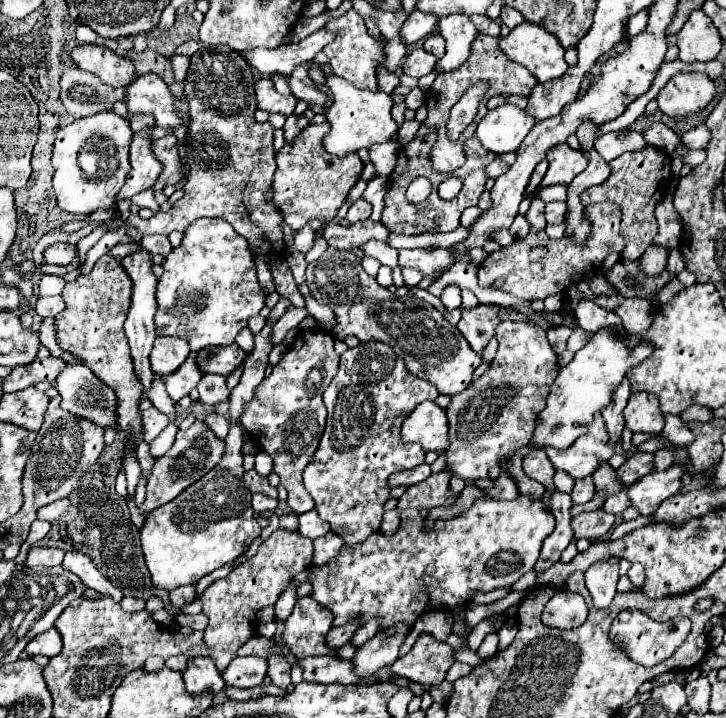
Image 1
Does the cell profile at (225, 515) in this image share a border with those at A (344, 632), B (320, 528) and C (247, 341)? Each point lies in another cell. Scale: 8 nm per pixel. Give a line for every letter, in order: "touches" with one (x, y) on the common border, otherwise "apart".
A: apart
B: apart
C: touches (254, 344)

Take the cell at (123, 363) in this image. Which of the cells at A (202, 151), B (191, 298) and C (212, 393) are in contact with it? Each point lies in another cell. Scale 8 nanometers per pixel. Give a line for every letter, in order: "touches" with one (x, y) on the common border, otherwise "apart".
A: touches (94, 264)
B: apart
C: apart

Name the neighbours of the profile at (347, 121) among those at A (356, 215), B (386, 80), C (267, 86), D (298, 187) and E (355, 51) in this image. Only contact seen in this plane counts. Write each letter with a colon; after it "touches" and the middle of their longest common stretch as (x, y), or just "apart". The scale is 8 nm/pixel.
A: apart
B: touches (384, 92)
C: apart
D: touches (330, 152)
E: touches (353, 83)

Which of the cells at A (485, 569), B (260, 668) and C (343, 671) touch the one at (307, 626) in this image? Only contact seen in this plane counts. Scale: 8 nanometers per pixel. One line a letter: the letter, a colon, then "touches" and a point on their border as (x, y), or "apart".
A: touches (323, 607)
B: apart
C: touches (314, 656)

